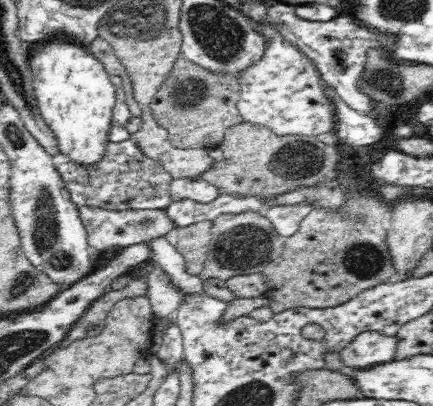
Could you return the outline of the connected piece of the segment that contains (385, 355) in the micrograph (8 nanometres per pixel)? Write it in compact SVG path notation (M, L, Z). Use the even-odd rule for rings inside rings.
M375 330L358 334L346 348L339 352L343 365L350 369L370 368L394 361L397 338Z

